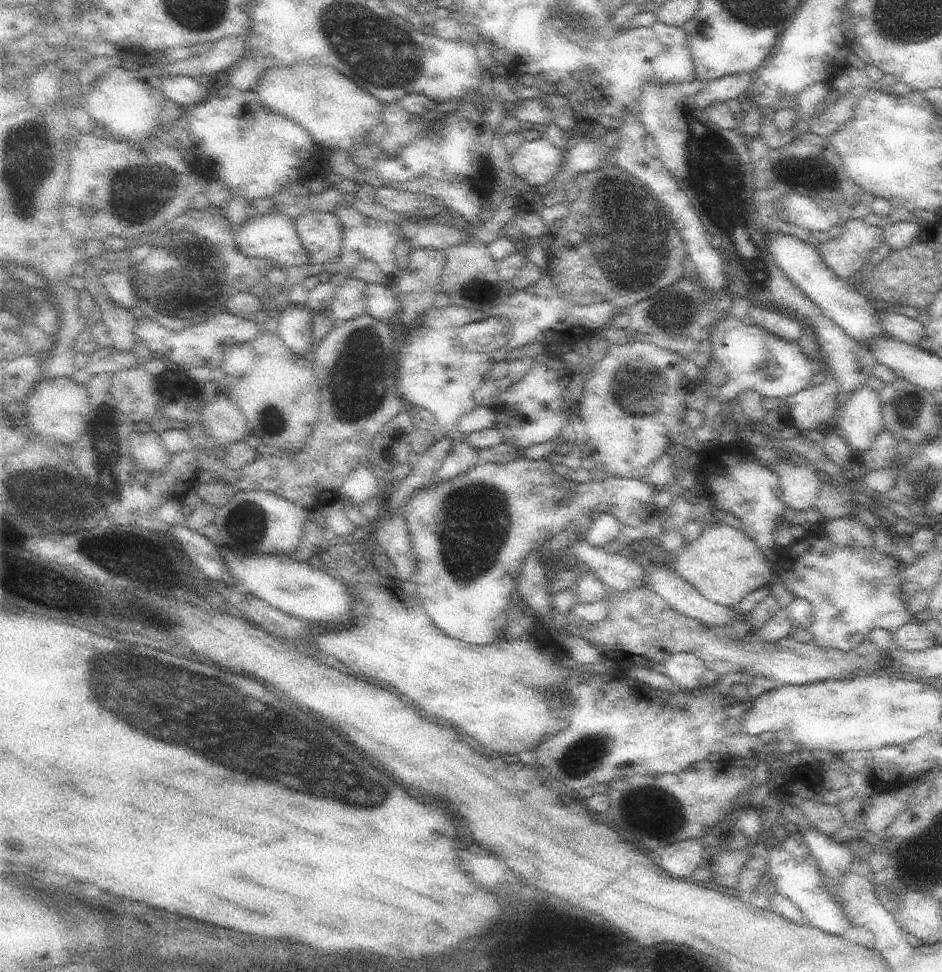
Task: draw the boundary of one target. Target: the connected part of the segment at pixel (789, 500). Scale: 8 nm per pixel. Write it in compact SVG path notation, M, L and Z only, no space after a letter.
M787 459L772 468L778 474L783 489L783 502L789 510L810 511L816 507L823 482L808 465L797 465Z

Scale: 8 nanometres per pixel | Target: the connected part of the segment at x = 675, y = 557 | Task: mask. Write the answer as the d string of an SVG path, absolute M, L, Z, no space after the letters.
M705 524L697 540L678 554L668 554L667 564L709 602L736 607L746 596L771 582L774 573L756 542L742 529L726 524Z

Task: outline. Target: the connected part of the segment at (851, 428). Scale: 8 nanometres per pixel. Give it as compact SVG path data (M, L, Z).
M868 384L857 387L845 399L837 428L856 455L868 451L885 428L878 392Z

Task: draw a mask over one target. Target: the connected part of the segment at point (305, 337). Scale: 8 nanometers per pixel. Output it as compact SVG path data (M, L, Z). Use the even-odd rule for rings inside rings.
M301 305L281 312L277 334L283 344L297 356L305 357L313 346L313 313Z

